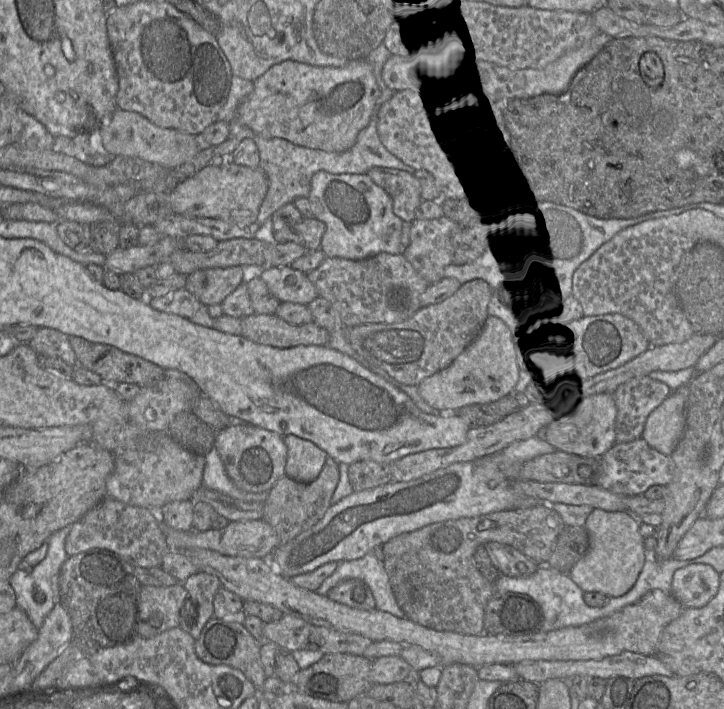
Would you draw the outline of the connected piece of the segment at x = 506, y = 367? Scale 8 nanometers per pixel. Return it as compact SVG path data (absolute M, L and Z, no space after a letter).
M507 315L489 316L483 328L470 345L448 367L425 378L418 386L422 398L439 410L459 410L461 407L487 403L500 399L515 391L526 367L524 333Z

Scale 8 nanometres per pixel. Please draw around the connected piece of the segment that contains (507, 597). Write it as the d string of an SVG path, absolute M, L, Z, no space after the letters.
M494 592L485 608L484 631L489 635L524 635L536 632L542 620L541 608L532 597Z

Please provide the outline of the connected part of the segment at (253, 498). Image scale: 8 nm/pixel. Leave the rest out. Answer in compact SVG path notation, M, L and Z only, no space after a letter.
M214 446L205 456L202 486L245 502L265 502L267 493L251 493L239 489L226 473L224 464Z

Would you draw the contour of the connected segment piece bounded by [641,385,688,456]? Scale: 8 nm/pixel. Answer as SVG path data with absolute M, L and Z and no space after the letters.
M687 387L674 390L648 416L641 437L655 450L671 456L683 436Z

